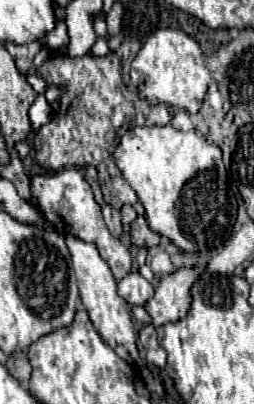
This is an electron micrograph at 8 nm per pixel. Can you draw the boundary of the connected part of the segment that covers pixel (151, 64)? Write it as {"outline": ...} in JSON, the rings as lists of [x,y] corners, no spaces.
{"outline":[[[157,29],[131,63],[131,83],[145,99],[165,103],[169,107],[181,107],[189,113],[197,113],[201,109],[209,81],[211,75],[199,43],[177,29]]]}

